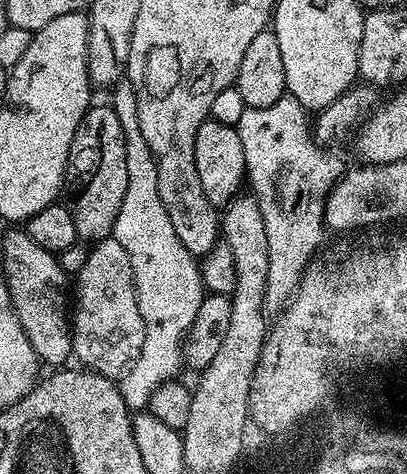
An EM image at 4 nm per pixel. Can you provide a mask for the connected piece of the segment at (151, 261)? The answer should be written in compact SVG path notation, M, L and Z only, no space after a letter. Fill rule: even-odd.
M119 82L111 93L109 106L117 114L121 130L125 130L125 162L129 170L129 186L117 214L113 236L129 254L135 275L137 306L144 319L144 345L122 373L117 387L128 409L143 410L150 405L151 396L159 385L180 375L179 367L182 369L185 364L183 342L193 326L193 318L197 318L205 289L196 257L181 246L181 238L177 238L177 230L173 230L173 222L169 222L169 213L165 211L165 202L161 202L161 194L157 194L155 155L149 150L137 122L135 91L130 84Z

